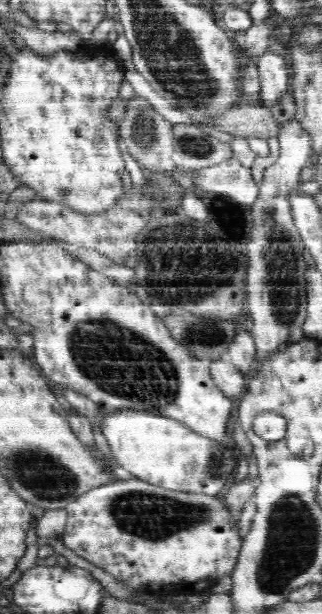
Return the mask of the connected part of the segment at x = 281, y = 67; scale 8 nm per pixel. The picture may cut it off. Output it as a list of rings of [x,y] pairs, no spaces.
[[[268,50],[261,54],[257,60],[261,89],[259,100],[266,108],[272,108],[276,104],[278,96],[284,96],[288,92],[292,73],[284,57]]]

